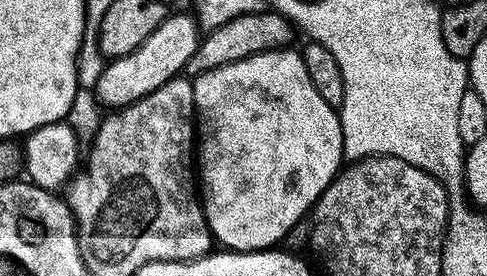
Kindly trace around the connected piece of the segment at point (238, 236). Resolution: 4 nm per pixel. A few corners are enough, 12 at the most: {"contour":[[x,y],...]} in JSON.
{"contour":[[291,49],[195,79],[212,237],[255,254],[345,165]]}

